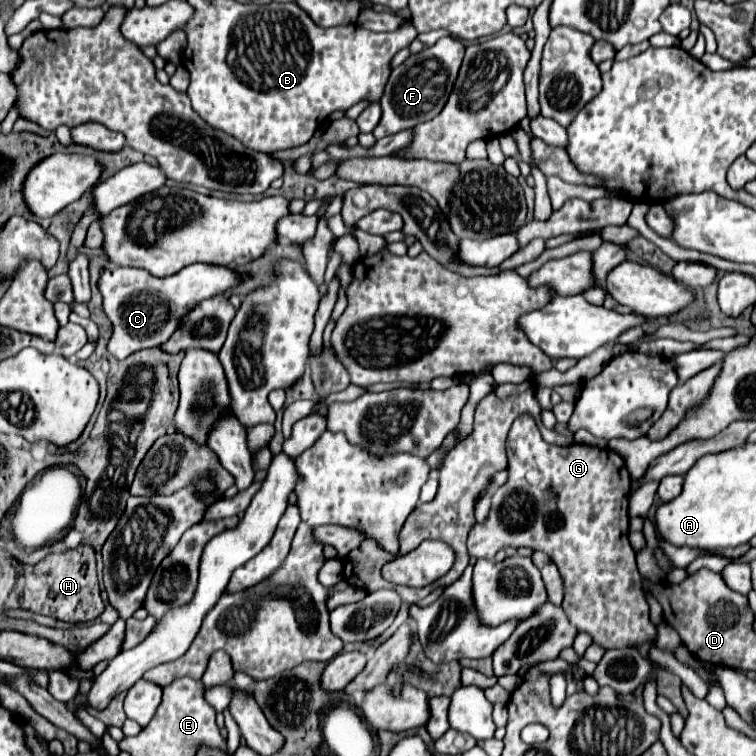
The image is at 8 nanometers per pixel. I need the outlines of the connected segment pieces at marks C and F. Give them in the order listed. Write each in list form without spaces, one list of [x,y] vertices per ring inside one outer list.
[[[190,264],[168,278],[156,278],[142,268],[106,266],[100,274],[98,290],[104,298],[106,316],[114,326],[112,338],[108,342],[108,352],[118,360],[124,360],[138,350],[160,346],[162,340],[168,340],[168,336],[172,336],[184,312],[192,310],[200,300],[226,292],[240,280],[242,276],[234,270],[210,264]]]
[[[452,36],[440,38],[434,46],[424,48],[418,54],[410,54],[398,68],[394,68],[390,72],[388,84],[386,84],[384,94],[380,98],[382,120],[374,128],[372,134],[376,138],[384,138],[388,134],[408,130],[420,122],[428,122],[438,112],[442,112],[442,108],[452,92],[454,80],[458,76],[462,58],[464,58],[464,44]]]

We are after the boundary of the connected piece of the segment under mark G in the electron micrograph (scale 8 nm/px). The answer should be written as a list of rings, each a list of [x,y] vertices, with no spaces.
[[[522,414],[510,428],[508,436],[508,482],[492,496],[490,516],[484,524],[476,524],[468,536],[468,554],[476,560],[492,560],[500,548],[528,546],[546,552],[558,566],[566,596],[562,608],[572,618],[580,632],[588,632],[596,644],[604,648],[640,646],[648,638],[656,638],[656,628],[650,622],[648,602],[644,598],[642,576],[636,568],[636,552],[628,542],[628,496],[630,474],[620,454],[614,450],[600,450],[586,444],[572,444],[560,448],[546,444],[532,416]]]

